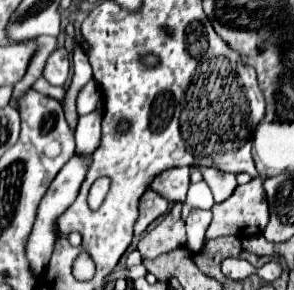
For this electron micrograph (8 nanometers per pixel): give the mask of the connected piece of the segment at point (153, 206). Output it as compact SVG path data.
M148 190L140 200L140 218L136 222L134 234L140 236L158 216L166 212L168 212L168 202L162 196L158 196L154 190Z

